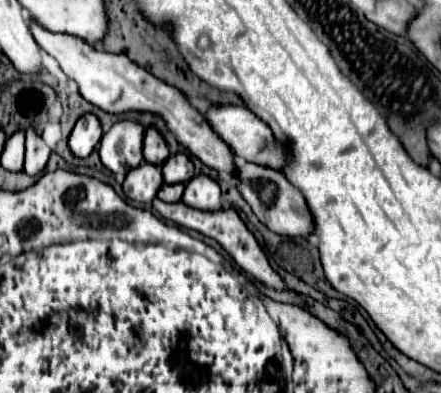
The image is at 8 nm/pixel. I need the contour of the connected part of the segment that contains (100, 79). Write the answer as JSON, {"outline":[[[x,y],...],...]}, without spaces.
{"outline":[[[32,24],[32,34],[34,34],[36,42],[50,56],[54,56],[58,60],[62,72],[68,78],[78,82],[82,98],[86,98],[90,104],[98,106],[100,110],[104,110],[108,114],[126,114],[126,112],[156,114],[166,122],[166,126],[174,134],[176,142],[180,146],[184,146],[190,154],[194,154],[200,162],[204,162],[206,166],[210,166],[214,170],[224,170],[224,172],[232,174],[232,162],[234,162],[232,150],[228,150],[224,146],[224,142],[220,142],[220,138],[216,138],[216,134],[212,132],[212,128],[208,126],[204,116],[186,102],[182,92],[168,86],[166,82],[158,80],[144,68],[136,66],[126,56],[116,56],[116,54],[96,50],[96,48],[80,42],[80,38],[48,34],[48,30],[40,30],[40,26],[36,26],[36,24]]]}

